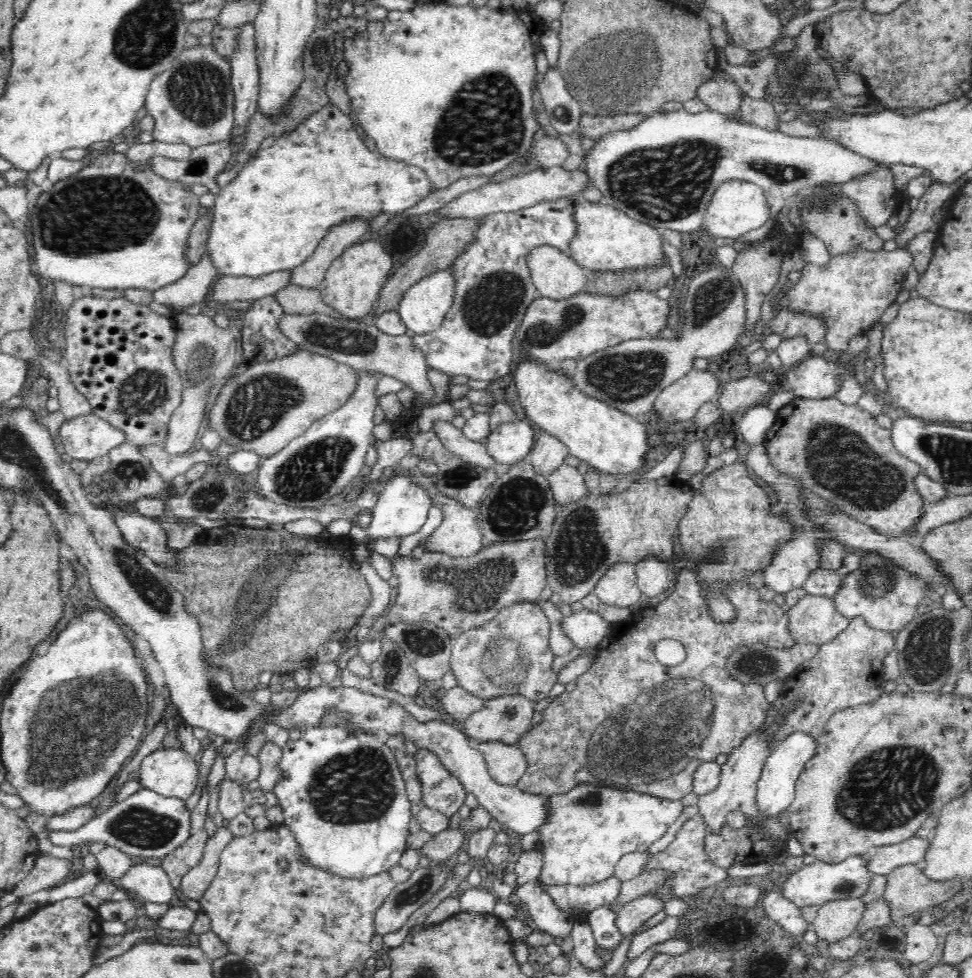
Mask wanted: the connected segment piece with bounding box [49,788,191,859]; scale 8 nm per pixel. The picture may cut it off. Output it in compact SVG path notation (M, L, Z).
M140 788L126 799L115 803L100 816L90 820L75 832L56 832L49 836L54 846L67 846L86 838L100 840L106 846L119 848L130 856L161 859L176 850L191 836L191 812L181 798L165 797L151 790Z

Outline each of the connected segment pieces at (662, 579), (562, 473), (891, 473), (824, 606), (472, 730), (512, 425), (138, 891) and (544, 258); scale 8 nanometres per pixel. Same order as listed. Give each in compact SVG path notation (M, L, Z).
M649 557L635 565L636 587L646 598L663 595L670 586L669 562Z
M562 463L546 477L554 500L560 505L576 502L588 495L585 480L574 466Z
M835 397L820 400L802 400L801 398L796 398L784 406L784 408L777 411L776 422L774 422L772 428L767 430L767 433L764 436L764 446L766 447L766 451L768 451L768 454L770 455L770 461L773 462L774 466L777 466L778 469L784 473L797 475L802 479L802 483L806 485L809 492L812 492L818 497L830 502L830 504L835 506L836 510L846 513L861 523L871 526L880 534L893 536L894 538L909 536L910 530L914 529L914 526L918 524L918 520L920 520L922 514L924 514L923 510L925 509L926 502L923 500L914 484L915 478L921 473L920 465L912 462L905 456L902 456L893 447L891 442L891 429L880 427L880 425L876 423L874 416L870 416L868 412L862 412L860 408L856 408L855 404L840 404Z
M806 594L787 611L792 637L798 643L819 646L838 636L850 622L837 612L830 597Z
M503 695L486 699L484 706L480 710L472 711L462 724L464 733L469 737L477 738L481 743L502 742L508 745L518 744L524 738L532 726L532 715L534 702L521 695Z
M526 418L503 422L486 436L488 454L496 463L516 464L528 458L537 432L537 428Z
M148 862L130 865L118 884L121 888L134 892L143 902L169 904L174 896L168 873L161 866Z
M552 245L533 246L527 250L525 263L540 297L561 299L584 290L586 270Z

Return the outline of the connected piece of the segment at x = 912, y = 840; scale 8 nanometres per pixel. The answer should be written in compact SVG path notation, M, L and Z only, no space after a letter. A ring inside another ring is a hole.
M912 835L898 844L875 847L868 855L870 871L887 875L893 868L906 863L922 865L930 844L928 838Z

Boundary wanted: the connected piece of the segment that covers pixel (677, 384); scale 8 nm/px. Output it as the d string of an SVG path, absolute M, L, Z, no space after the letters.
M690 369L656 397L654 412L666 423L694 421L701 404L716 399L720 386L713 371Z

